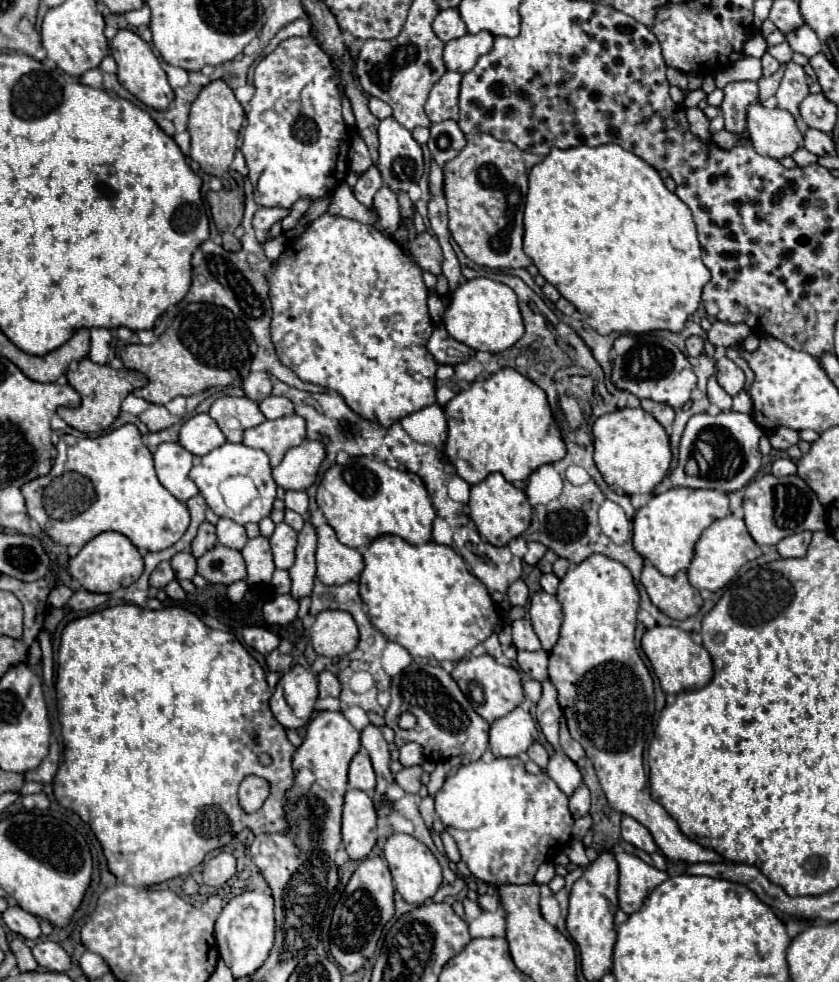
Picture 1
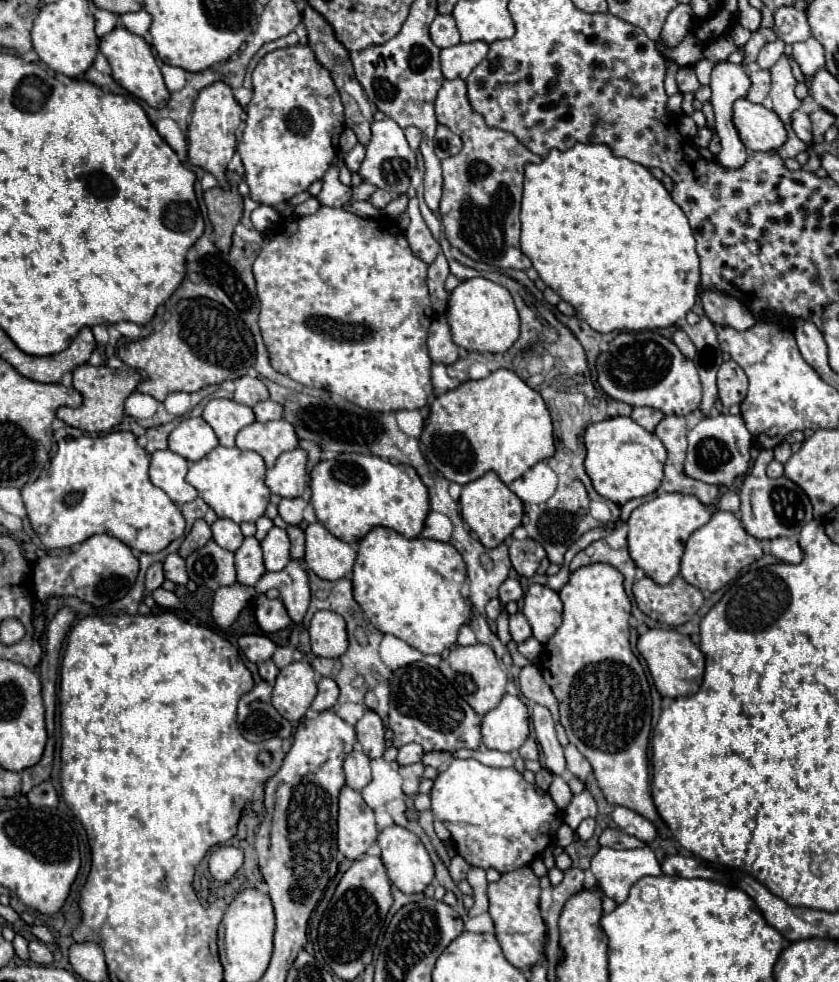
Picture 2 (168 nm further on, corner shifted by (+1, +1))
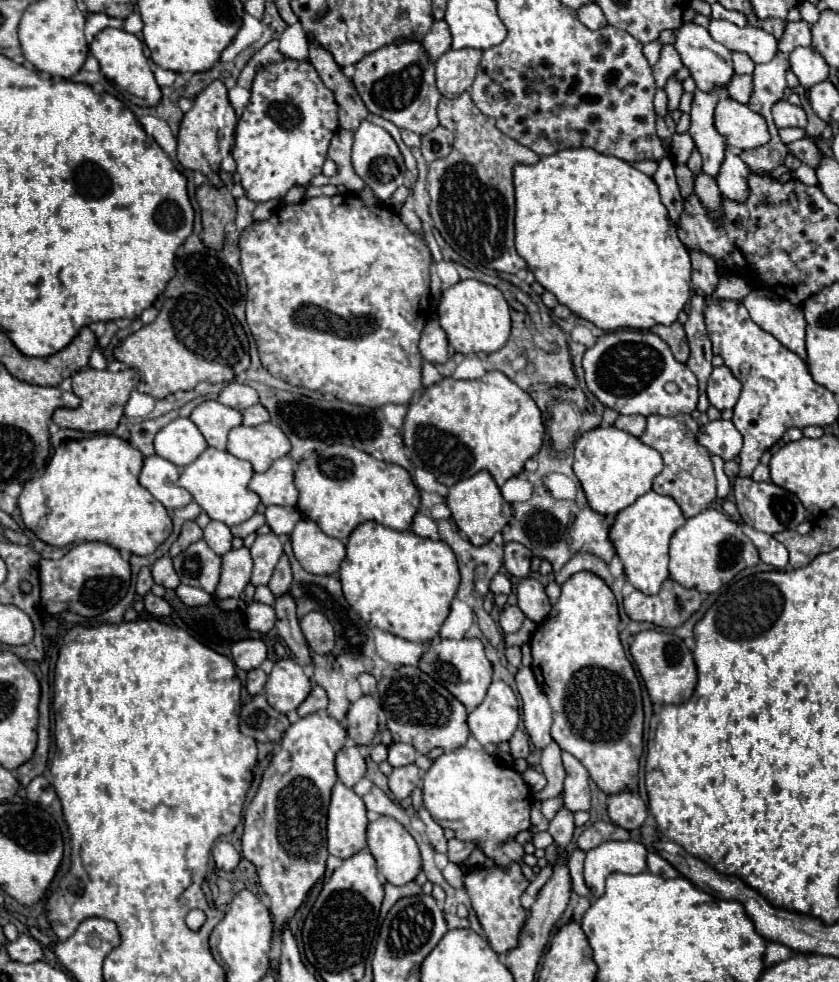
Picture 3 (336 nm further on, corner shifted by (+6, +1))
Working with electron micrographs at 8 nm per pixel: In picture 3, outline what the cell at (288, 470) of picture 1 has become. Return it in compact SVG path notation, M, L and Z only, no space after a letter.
M290 457L276 459L266 473L254 473L248 489L254 491L266 507L294 507L298 501L298 491L294 487L294 461Z

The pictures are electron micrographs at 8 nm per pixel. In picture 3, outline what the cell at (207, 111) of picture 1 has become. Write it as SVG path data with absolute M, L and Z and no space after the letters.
M212 81L198 97L194 99L194 107L184 113L178 129L178 161L192 171L200 171L204 177L208 177L210 183L220 183L218 171L222 159L230 153L234 145L234 127L236 127L236 113L228 101L228 93L222 81Z

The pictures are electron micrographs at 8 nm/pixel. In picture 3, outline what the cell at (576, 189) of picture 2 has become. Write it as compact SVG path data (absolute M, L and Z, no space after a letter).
M564 149L554 155L542 157L536 165L516 165L514 167L514 187L516 187L516 251L526 261L528 269L534 273L536 281L550 293L556 295L556 299L566 305L574 315L592 321L596 327L604 331L616 331L616 329L650 329L654 325L672 325L678 317L678 313L684 309L686 301L690 299L690 257L688 249L682 245L682 241L676 235L676 227L672 225L668 211L664 209L660 201L658 187L652 177L644 175L642 171L634 169L630 163L608 157L602 153L596 153L594 149Z

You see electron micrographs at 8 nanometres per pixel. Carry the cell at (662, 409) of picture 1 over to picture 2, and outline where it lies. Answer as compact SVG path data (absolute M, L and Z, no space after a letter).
M635 407L631 413L631 419L637 421L641 427L645 427L647 431L655 431L657 423L663 419L665 415L659 409L653 407Z

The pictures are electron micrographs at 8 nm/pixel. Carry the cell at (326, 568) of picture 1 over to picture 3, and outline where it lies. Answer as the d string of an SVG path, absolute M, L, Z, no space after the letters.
M300 519L294 525L290 541L296 559L306 571L316 575L338 573L346 547L342 541L322 533L322 529L314 521Z

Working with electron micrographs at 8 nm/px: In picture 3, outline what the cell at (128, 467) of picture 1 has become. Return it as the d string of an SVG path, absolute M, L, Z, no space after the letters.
M94 435L80 441L66 441L54 451L44 475L32 479L20 493L18 507L22 511L22 521L44 543L54 547L82 541L102 541L116 549L126 549L132 555L152 555L170 537L172 519L168 517L164 505L138 483L140 469L142 453L116 435Z

